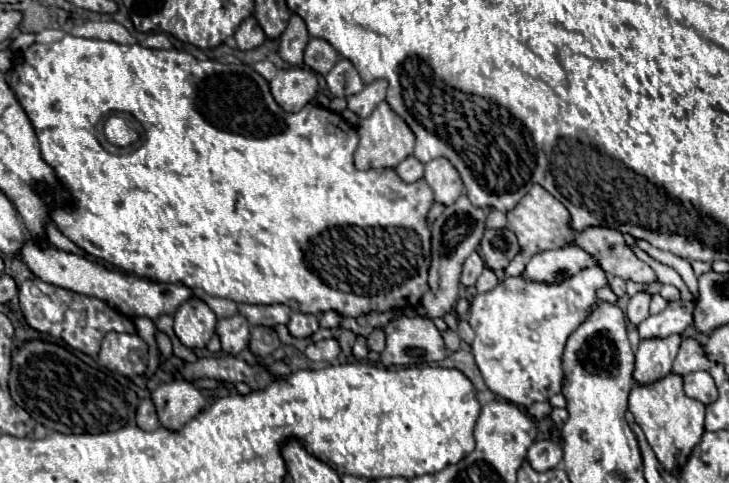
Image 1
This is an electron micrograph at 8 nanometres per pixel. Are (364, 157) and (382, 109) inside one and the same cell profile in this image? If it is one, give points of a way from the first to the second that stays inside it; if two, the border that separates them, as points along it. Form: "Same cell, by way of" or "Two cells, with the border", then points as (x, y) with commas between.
Same cell, by way of (390, 134)

